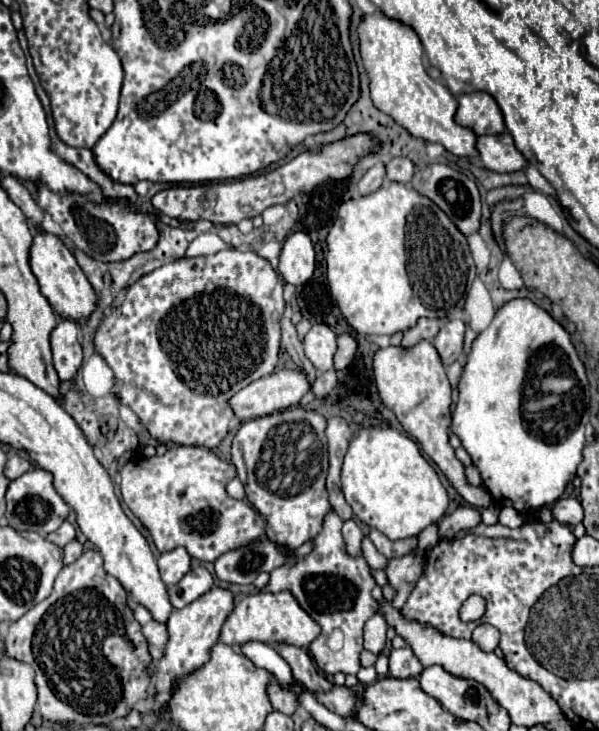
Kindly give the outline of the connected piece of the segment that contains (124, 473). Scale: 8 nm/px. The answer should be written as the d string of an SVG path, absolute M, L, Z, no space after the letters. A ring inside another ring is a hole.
M171 446L163 456L151 456L151 460L129 460L119 474L123 502L149 530L159 552L183 546L193 558L215 562L221 554L247 546L265 534L263 516L259 516L251 504L235 500L225 492L225 486L237 476L237 470L231 462L221 460L213 450L203 446ZM201 510L219 514L207 536L193 532L187 524L187 516L195 516Z

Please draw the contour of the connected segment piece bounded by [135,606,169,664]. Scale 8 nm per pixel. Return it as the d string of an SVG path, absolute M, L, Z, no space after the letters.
M137 606L135 608L135 620L141 624L141 632L149 644L149 654L151 654L151 664L159 662L163 652L165 652L165 646L167 646L167 640L169 640L169 634L167 634L167 626L165 624L159 624L151 618L151 614L143 608L143 606Z

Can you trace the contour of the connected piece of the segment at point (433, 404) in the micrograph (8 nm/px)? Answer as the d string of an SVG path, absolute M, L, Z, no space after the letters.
M421 340L411 348L385 346L373 356L373 376L383 404L395 412L397 420L409 436L413 436L423 452L445 472L455 490L475 508L483 510L491 504L491 494L485 488L473 488L465 482L463 464L455 458L449 444L449 406L451 406L451 386L445 374L445 366L439 360L437 350L431 342Z

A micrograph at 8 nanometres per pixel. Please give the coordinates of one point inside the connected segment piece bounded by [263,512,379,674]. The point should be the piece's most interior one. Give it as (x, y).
(334, 588)

